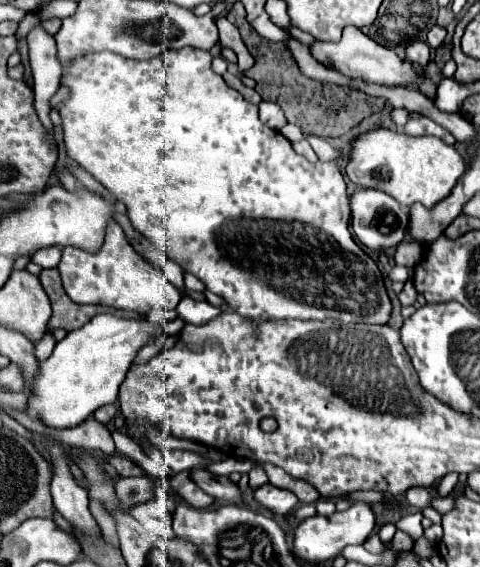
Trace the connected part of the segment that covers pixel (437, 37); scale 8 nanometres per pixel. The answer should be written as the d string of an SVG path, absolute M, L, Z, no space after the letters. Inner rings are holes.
M434 25L432 28L427 34L427 41L431 48L437 49L444 43L447 31L444 27L438 25Z

